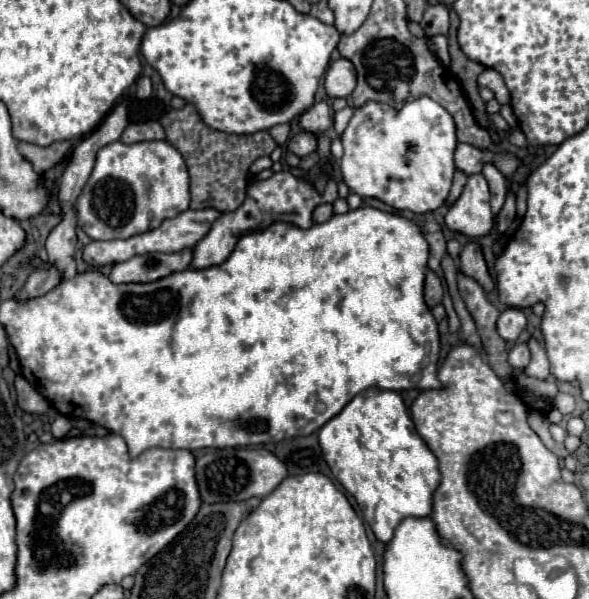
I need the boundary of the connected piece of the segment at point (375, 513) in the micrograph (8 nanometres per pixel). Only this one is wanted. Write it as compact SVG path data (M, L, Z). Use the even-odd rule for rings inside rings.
M370 389L356 395L334 419L330 419L318 433L320 447L326 463L330 465L334 477L340 485L354 495L362 517L368 521L372 533L378 541L388 543L394 535L394 529L406 517L430 517L432 513L432 497L440 485L440 471L434 453L418 435L412 417L396 391Z

